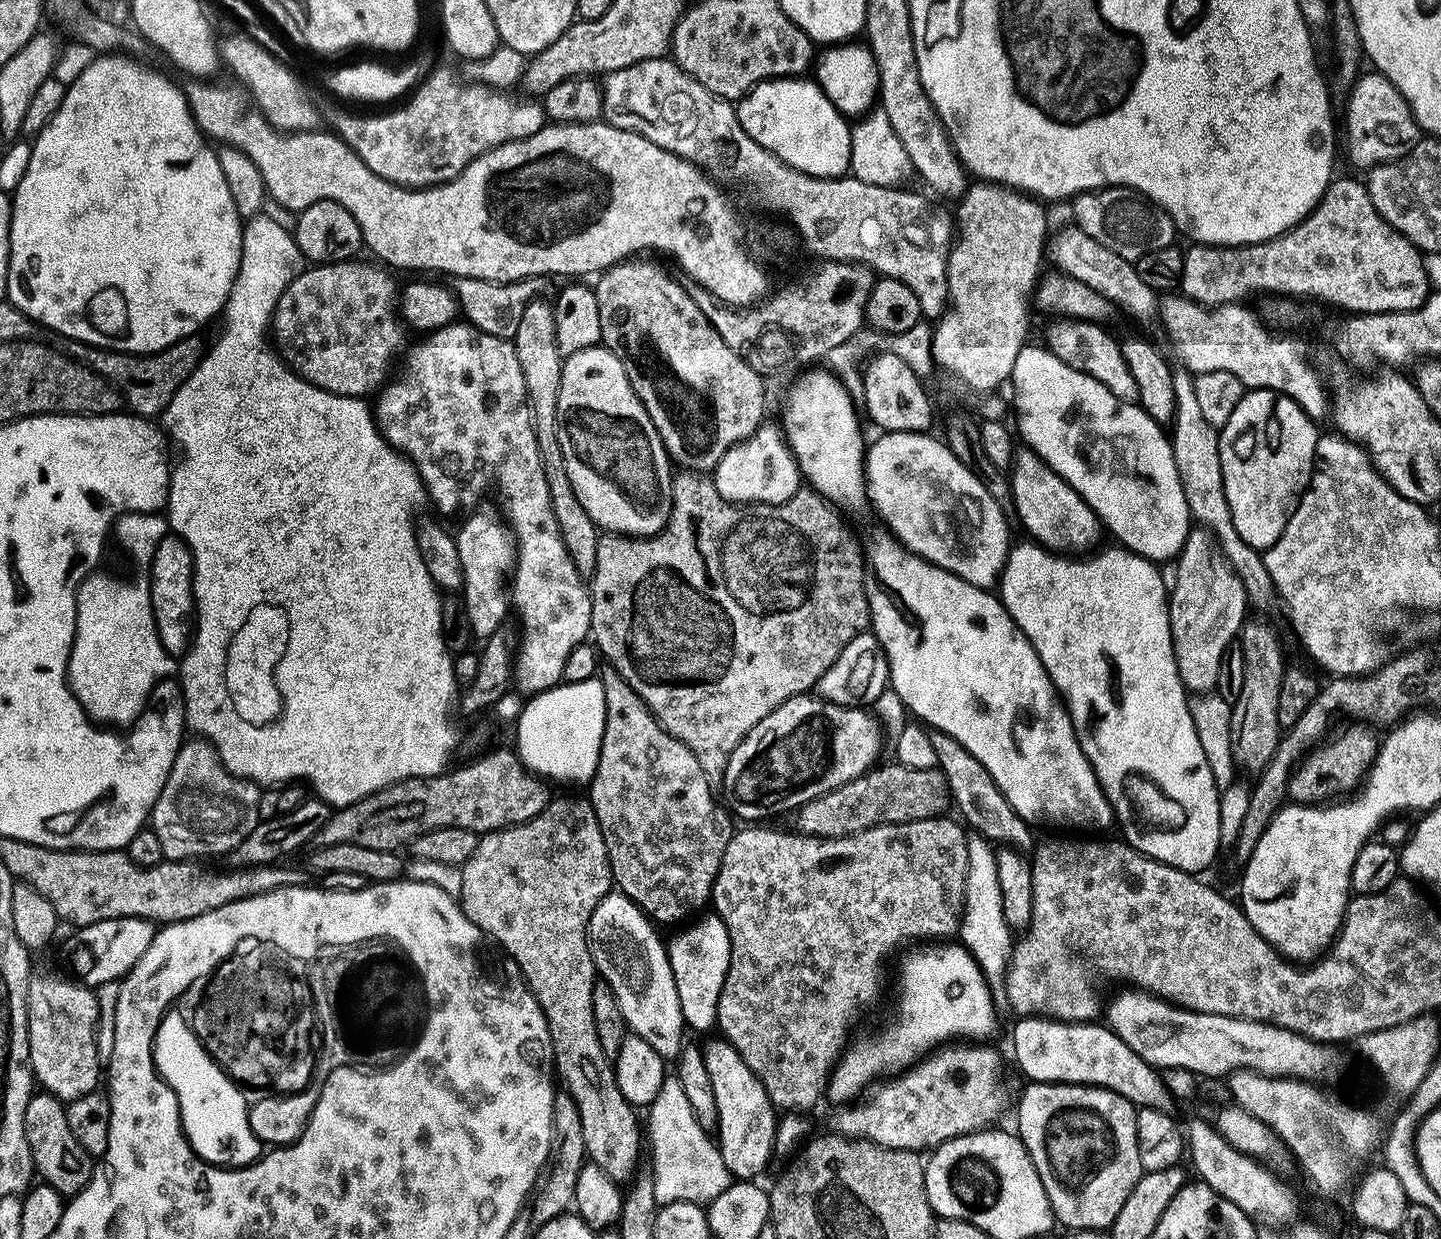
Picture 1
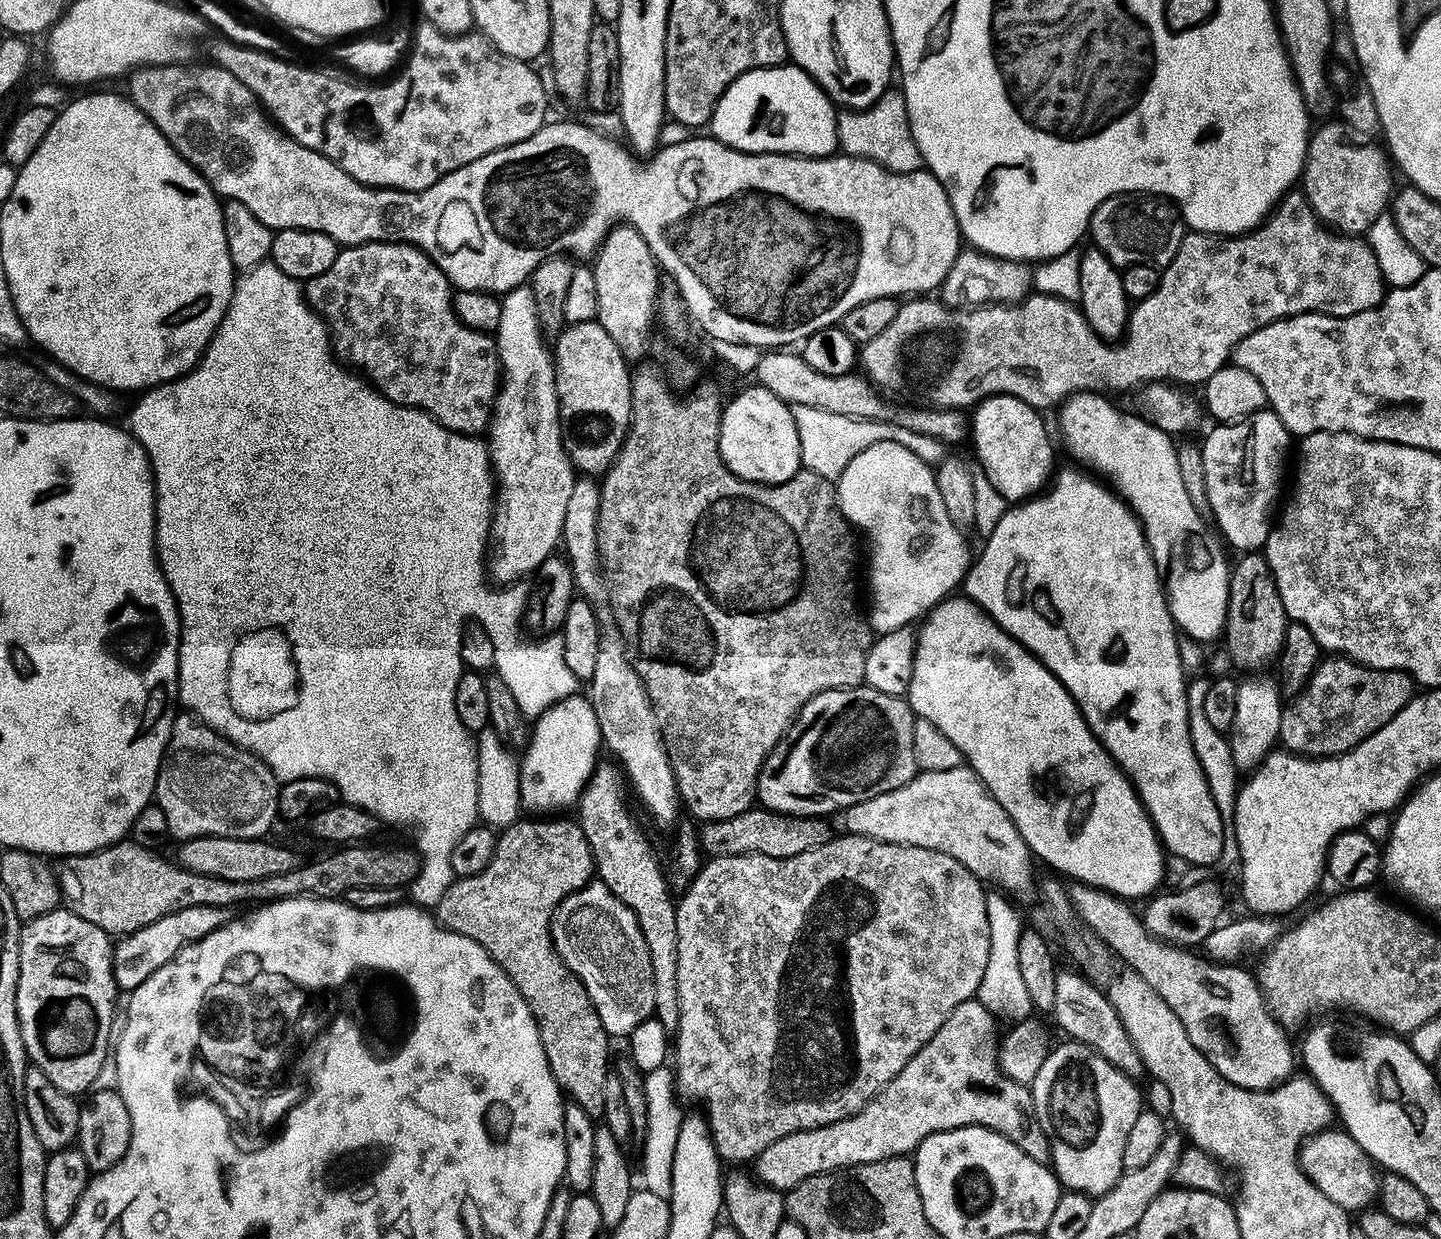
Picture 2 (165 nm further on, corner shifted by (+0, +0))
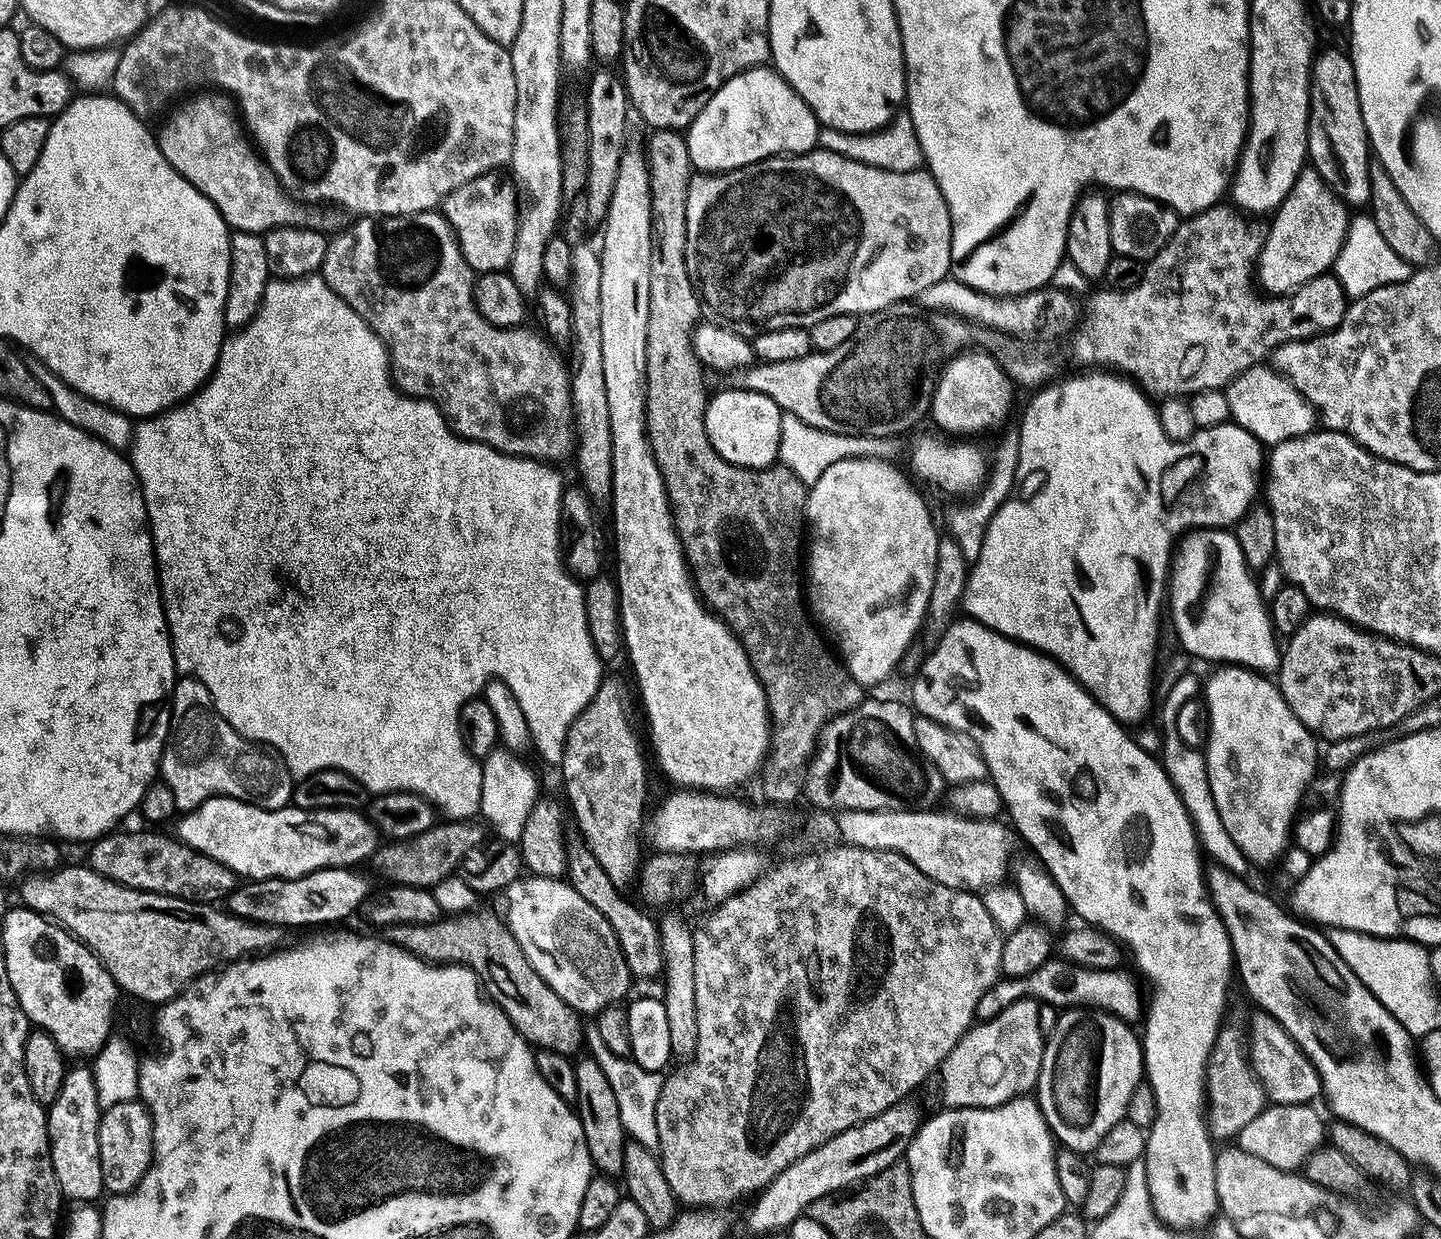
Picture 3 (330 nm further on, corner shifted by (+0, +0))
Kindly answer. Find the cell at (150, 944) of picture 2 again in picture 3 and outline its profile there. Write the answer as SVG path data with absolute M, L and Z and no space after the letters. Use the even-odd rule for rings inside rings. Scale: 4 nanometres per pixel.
M355 867L351 868L323 868L314 870L302 878L293 880L254 880L241 883L226 897L227 911L233 916L243 920L253 920L259 924L273 924L285 930L291 928L312 928L315 924L320 926L336 926L339 920L344 920L347 916L355 917L360 911L360 905L373 891L374 884L371 884L366 877Z

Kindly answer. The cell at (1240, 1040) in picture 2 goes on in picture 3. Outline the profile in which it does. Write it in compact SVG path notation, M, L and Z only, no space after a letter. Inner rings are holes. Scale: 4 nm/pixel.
M1262 1011L1254 1014L1250 1026L1250 1044L1248 1040L1248 1060L1267 1099L1273 1105L1313 1103L1314 1098L1323 1093L1321 1078L1315 1066L1273 1016Z

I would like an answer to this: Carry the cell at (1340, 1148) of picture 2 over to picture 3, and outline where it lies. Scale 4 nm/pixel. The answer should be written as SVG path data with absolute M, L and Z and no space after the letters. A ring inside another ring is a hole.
M1310 1104L1269 1105L1242 1129L1237 1145L1276 1169L1297 1171L1326 1140L1326 1124Z

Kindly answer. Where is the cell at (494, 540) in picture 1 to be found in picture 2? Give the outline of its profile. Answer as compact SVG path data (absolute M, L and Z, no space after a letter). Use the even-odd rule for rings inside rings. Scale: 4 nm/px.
M519 286L503 293L500 305L502 314L498 318L494 339L501 374L496 390L496 404L492 407L492 419L486 429L488 459L492 461L494 484L498 491L494 496L486 572L497 585L507 586L523 581L535 572L547 556L557 551L564 535L562 522L566 522L566 502L570 502L570 494L574 494L578 472L572 467L564 448L564 437L560 435L556 365L549 345L548 348L544 345L546 336L540 330L531 287Z

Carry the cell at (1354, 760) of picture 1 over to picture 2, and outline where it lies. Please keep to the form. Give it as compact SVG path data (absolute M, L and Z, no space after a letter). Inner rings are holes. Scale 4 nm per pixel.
M1329 655L1317 664L1303 690L1283 705L1279 743L1287 751L1309 758L1338 756L1386 726L1402 706L1409 704L1413 695L1414 681L1406 672L1378 670Z

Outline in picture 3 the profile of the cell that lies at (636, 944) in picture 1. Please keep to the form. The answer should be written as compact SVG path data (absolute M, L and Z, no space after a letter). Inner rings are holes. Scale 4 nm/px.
M528 874L512 881L503 890L502 897L507 901L504 921L514 934L515 941L522 947L526 960L567 1005L579 1015L594 1016L597 1012L623 1001L621 999L630 988L632 975L621 944L606 916L599 913L582 894L578 894L572 884L557 877Z

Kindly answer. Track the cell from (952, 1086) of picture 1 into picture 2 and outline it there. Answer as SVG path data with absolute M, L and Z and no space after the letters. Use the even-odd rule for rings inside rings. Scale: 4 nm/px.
M973 998L954 1006L934 1036L865 1108L845 1120L798 1130L770 1142L755 1158L755 1179L765 1188L787 1194L806 1178L891 1156L908 1156L934 1134L970 1126L994 1130L1034 1162L1051 1165L1052 1147L1038 1122L1031 1087L1014 1082L1000 1068L996 1023L997 1017L980 1000Z

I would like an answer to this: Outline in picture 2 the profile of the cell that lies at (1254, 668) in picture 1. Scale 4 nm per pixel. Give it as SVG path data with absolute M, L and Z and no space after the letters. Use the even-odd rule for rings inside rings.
M1253 550L1243 553L1241 560L1231 565L1228 577L1228 617L1224 619L1223 643L1229 650L1233 665L1239 668L1260 670L1267 660L1275 661L1282 650L1282 638L1286 634L1286 626L1290 623L1286 610L1282 606L1282 598L1278 594L1278 586L1274 582L1274 574L1268 565L1263 551Z

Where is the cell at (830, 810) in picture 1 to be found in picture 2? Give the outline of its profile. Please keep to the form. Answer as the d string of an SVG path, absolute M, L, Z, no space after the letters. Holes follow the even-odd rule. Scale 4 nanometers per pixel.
M752 806L747 812L740 813L736 817L725 820L709 820L701 823L698 828L700 847L709 857L713 856L741 856L742 854L762 854L766 858L794 858L802 854L807 848L817 848L819 844L825 844L830 838L830 832L821 819L812 818L807 822L797 822L795 819L770 812L763 806Z

